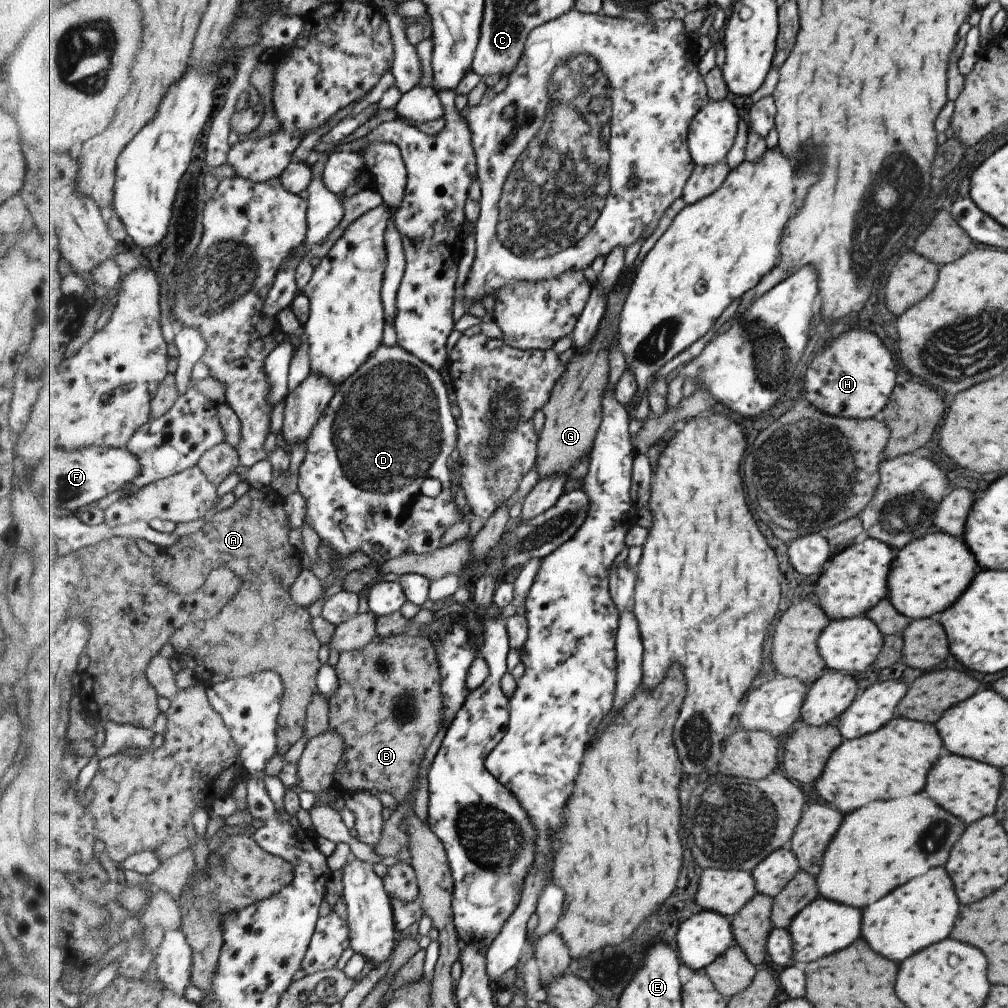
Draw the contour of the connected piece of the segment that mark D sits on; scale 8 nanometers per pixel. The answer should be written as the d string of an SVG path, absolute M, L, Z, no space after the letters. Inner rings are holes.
M398 342L392 347L381 344L377 351L370 356L365 364L354 375L351 375L345 383L341 384L336 390L330 406L326 408L321 419L318 420L317 427L313 430L313 435L306 440L307 456L300 466L299 480L297 490L308 500L308 511L305 520L321 537L321 543L328 545L335 551L331 560L331 566L338 570L343 560L339 560L339 554L342 558L349 556L352 552L362 551L369 556L373 562L381 564L397 557L402 557L407 553L424 555L435 552L441 546L441 540L445 532L455 524L467 519L467 509L460 510L455 504L453 494L451 494L451 460L449 456L453 450L458 448L458 419L453 416L451 402L449 402L449 392L443 381L443 376L437 369L434 369L426 361L410 353ZM427 478L436 478L441 482L441 492L436 497L425 496L421 492L421 486Z

